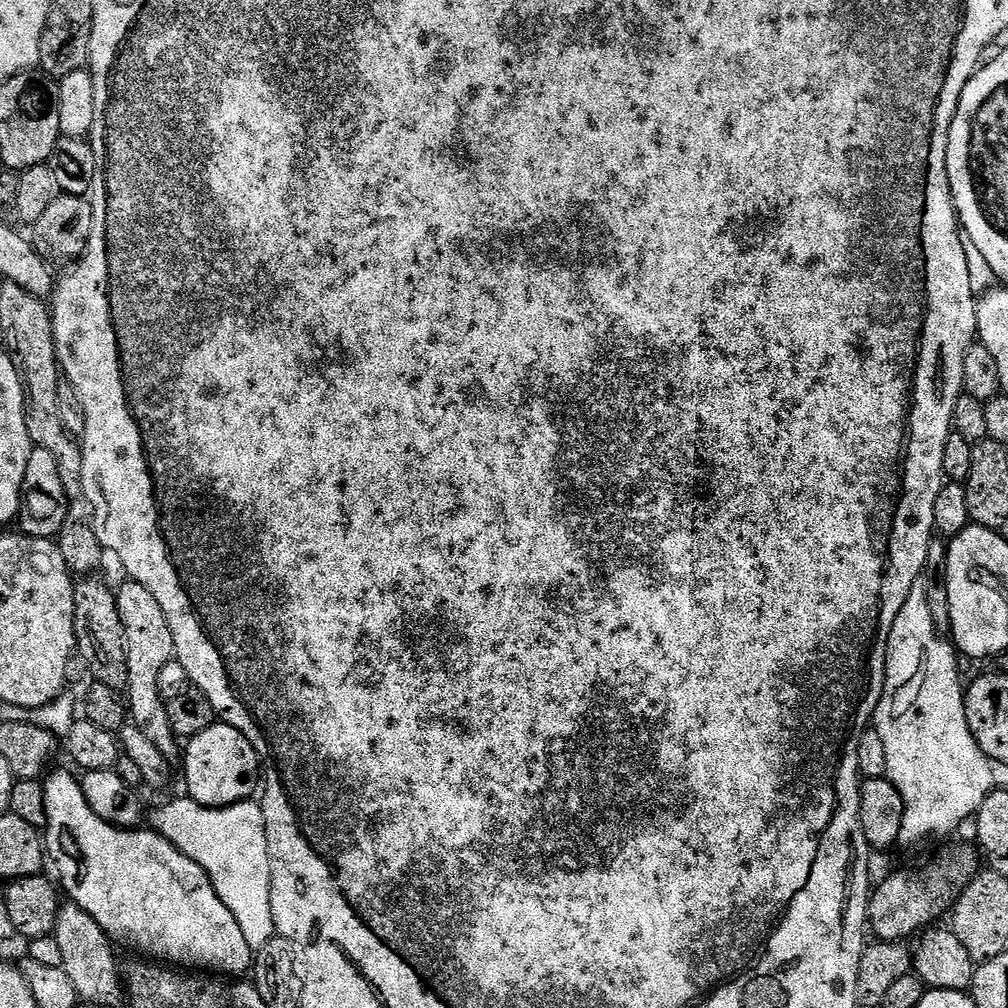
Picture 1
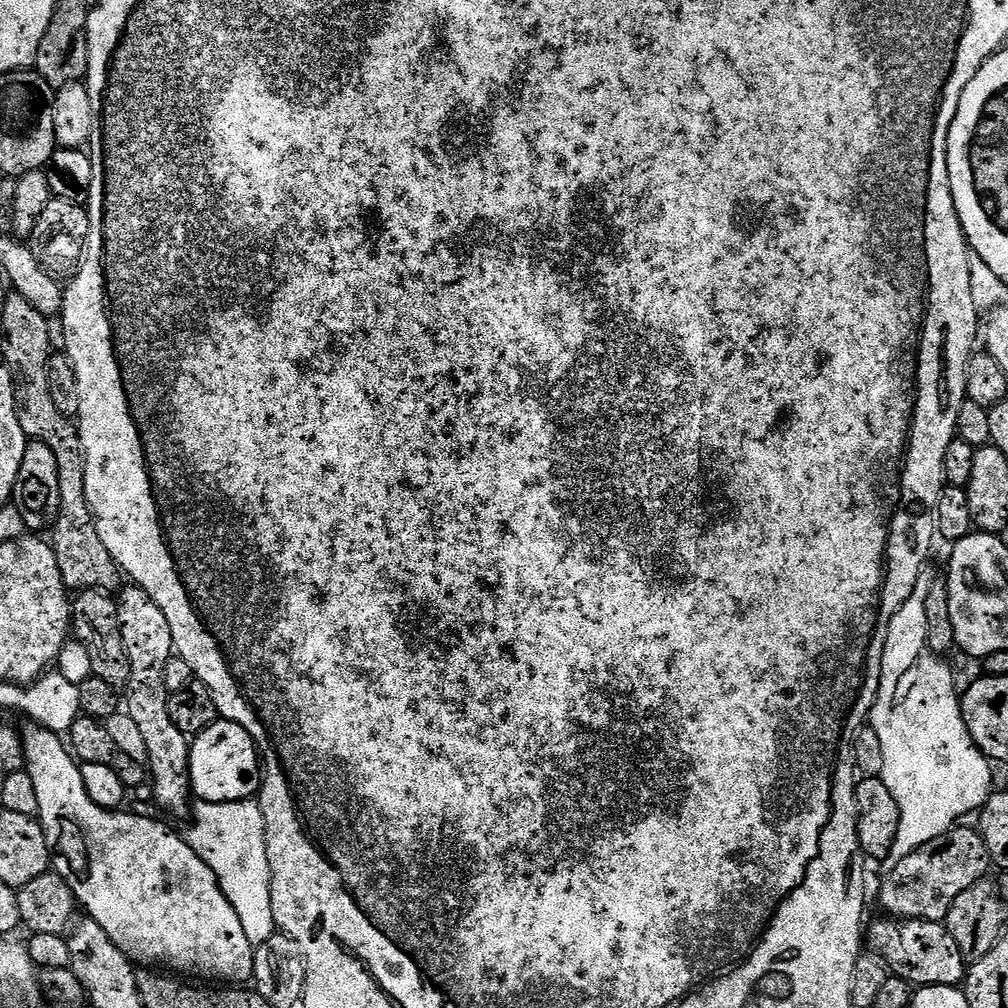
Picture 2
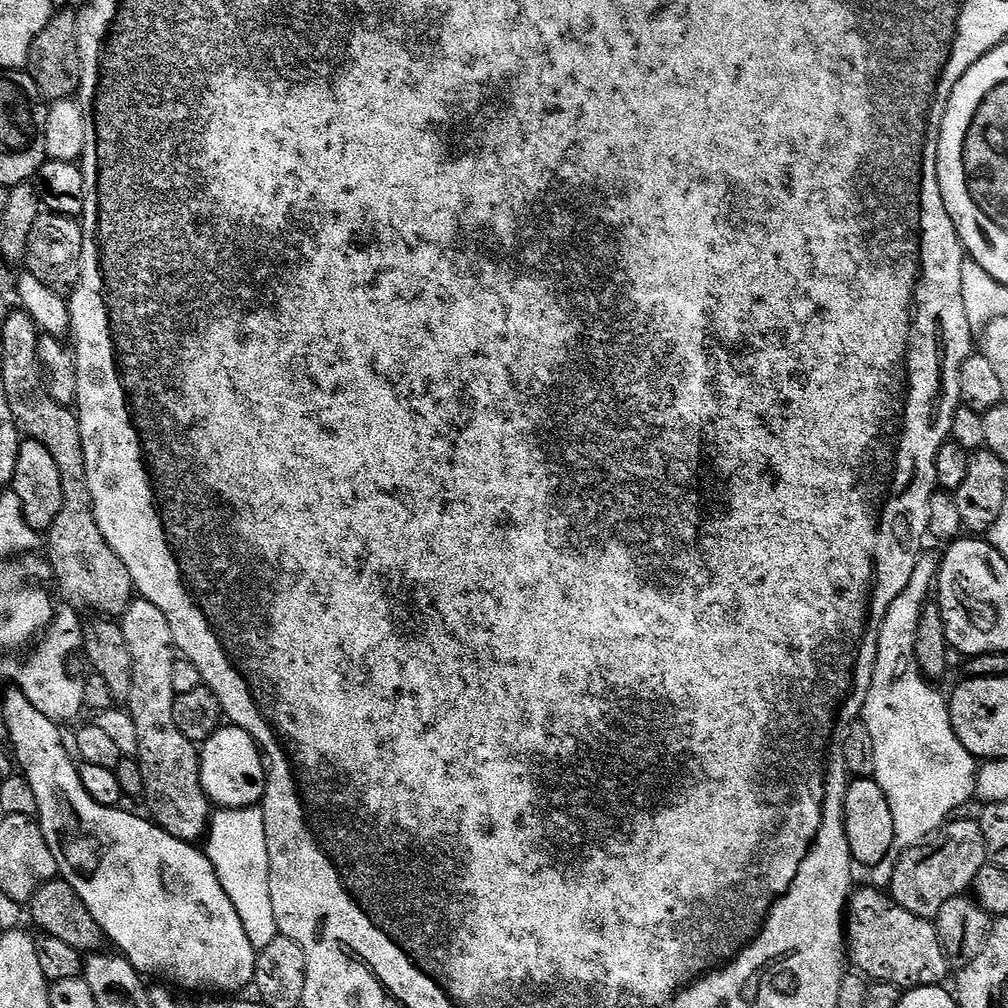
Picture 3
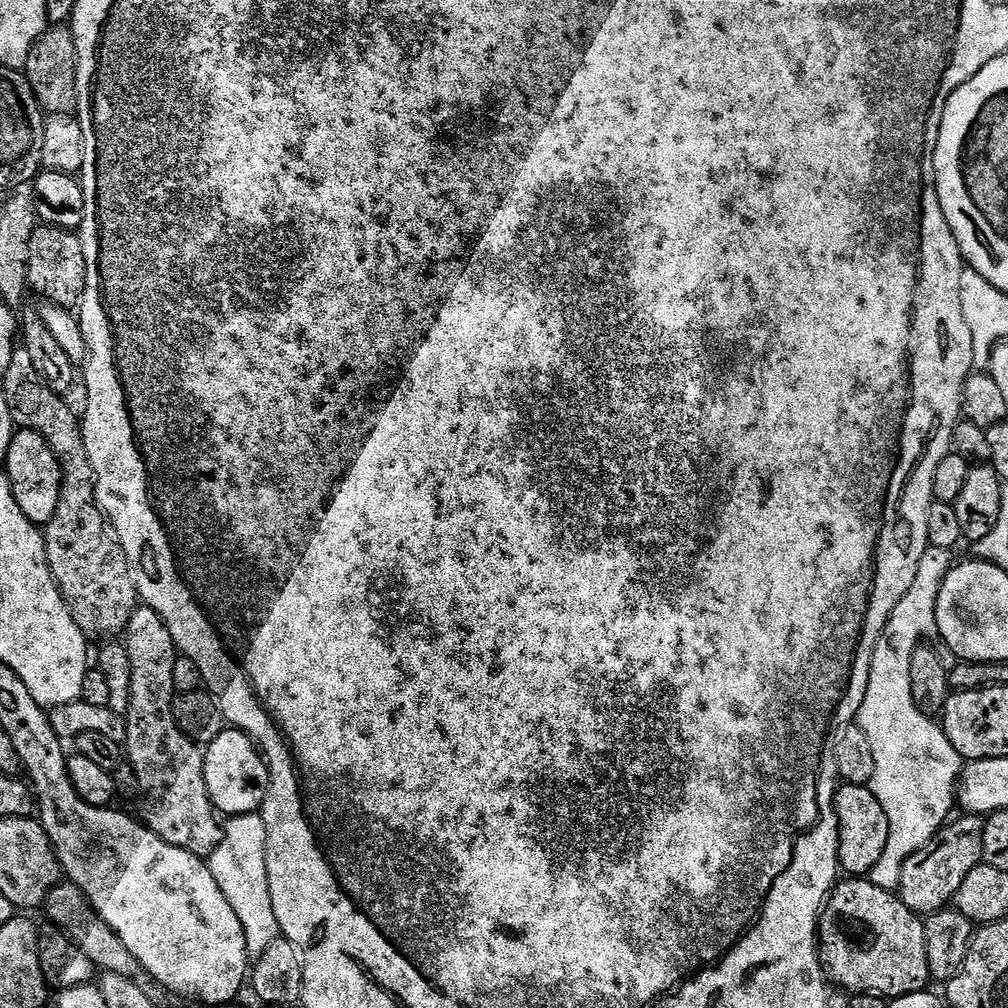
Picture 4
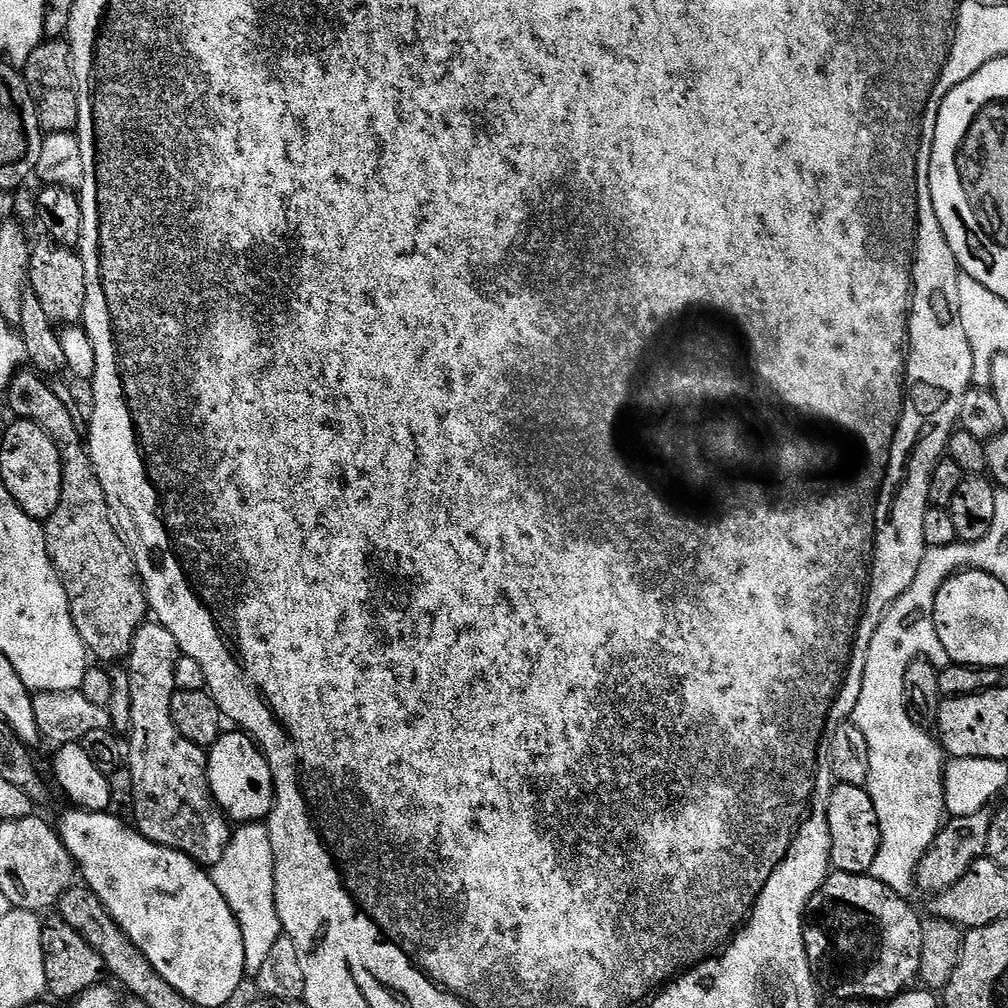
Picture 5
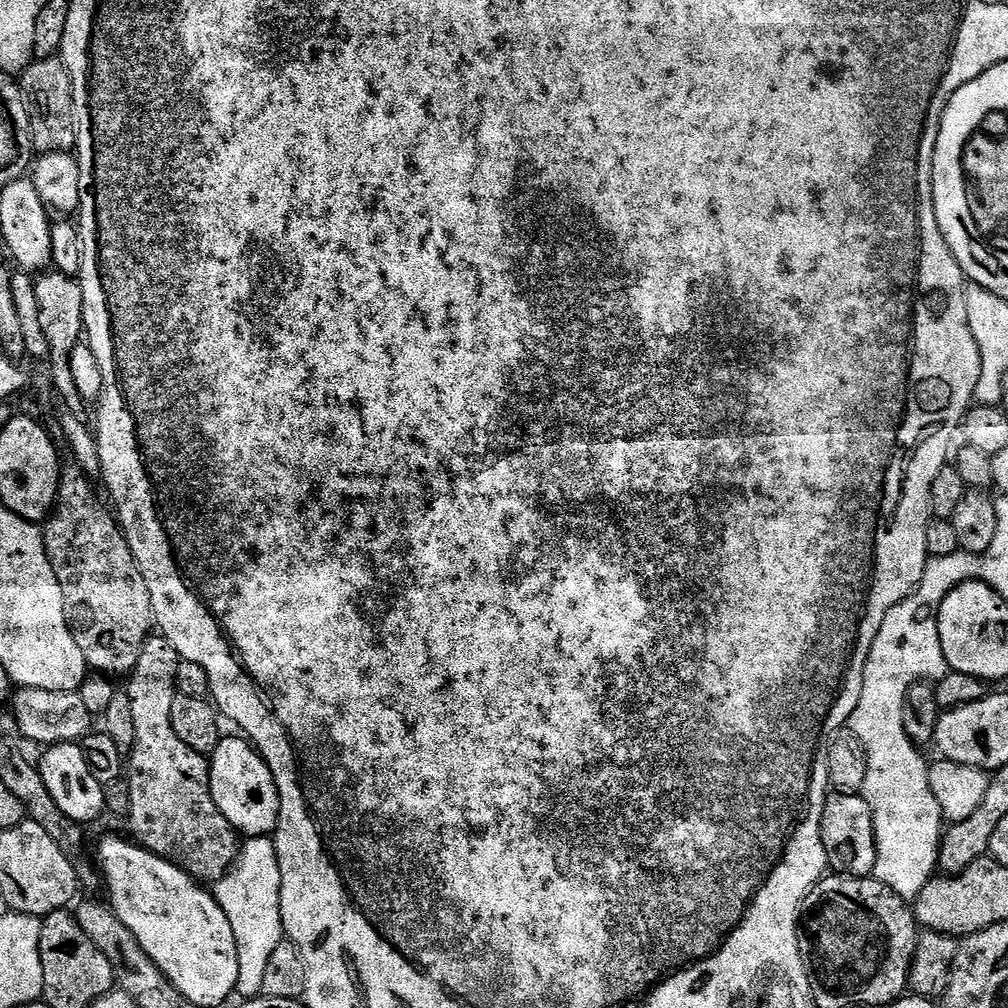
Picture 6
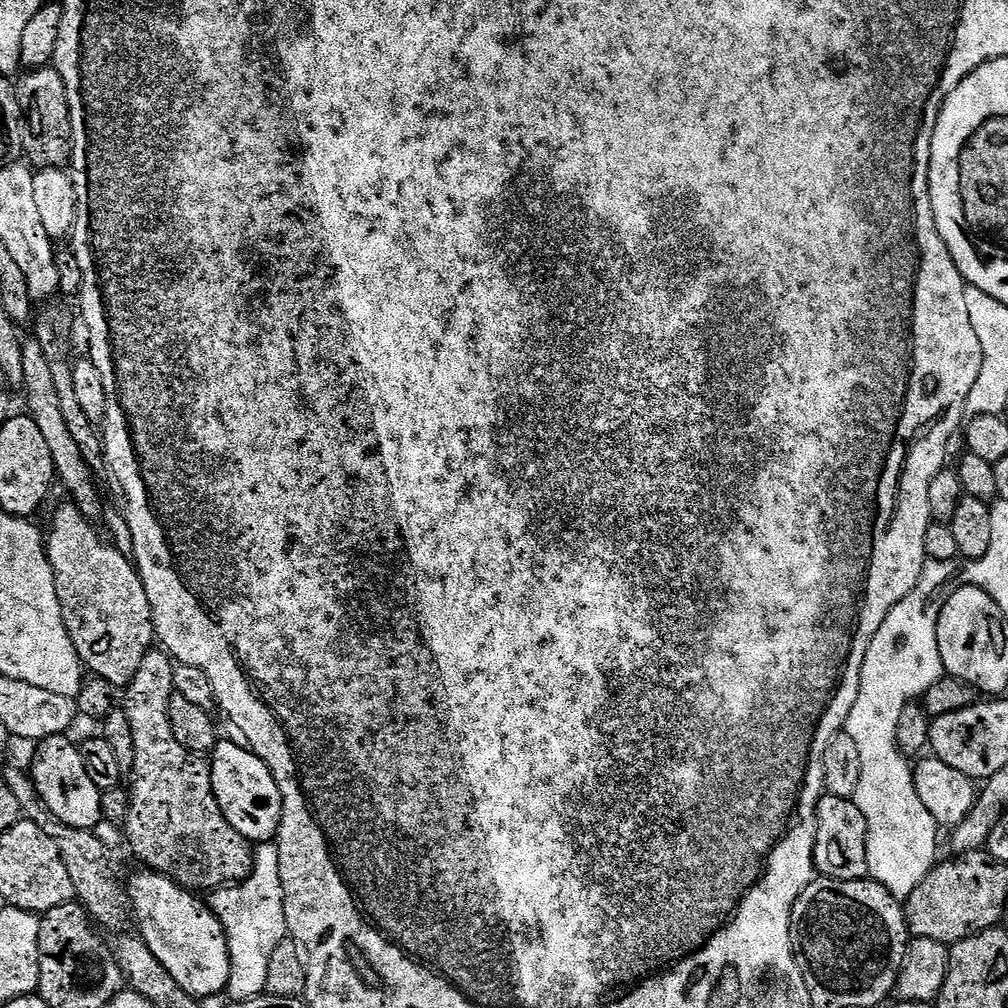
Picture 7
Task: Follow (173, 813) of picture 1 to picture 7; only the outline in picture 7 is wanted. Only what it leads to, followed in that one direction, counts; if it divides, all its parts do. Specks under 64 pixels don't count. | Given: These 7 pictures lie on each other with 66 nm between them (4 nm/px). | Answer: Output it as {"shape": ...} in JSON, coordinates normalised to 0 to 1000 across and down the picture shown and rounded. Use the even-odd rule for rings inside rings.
{"shape":[[[255,836],[249,865],[237,877],[215,881],[207,889],[210,890],[205,890],[204,896],[217,911],[226,932],[228,970],[224,988],[230,994],[251,992],[262,984],[264,961],[268,958],[268,946],[272,946],[272,938],[276,938],[287,928],[273,836]]]}

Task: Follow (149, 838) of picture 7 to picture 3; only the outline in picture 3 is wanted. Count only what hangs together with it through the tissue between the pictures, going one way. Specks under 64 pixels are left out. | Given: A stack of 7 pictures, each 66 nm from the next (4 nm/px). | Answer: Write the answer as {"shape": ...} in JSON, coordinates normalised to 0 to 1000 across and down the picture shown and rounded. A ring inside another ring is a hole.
{"shape":[[[142,593],[132,594],[131,600],[118,612],[117,618],[125,633],[125,641],[129,645],[129,657],[133,661],[133,677],[129,681],[129,692],[125,695],[125,705],[133,712],[133,721],[137,724],[137,748],[141,772],[143,773],[142,797],[147,797],[146,809],[151,816],[156,817],[165,827],[186,837],[201,834],[206,827],[208,813],[208,795],[202,787],[198,771],[198,742],[177,724],[173,716],[173,696],[176,688],[173,685],[173,657],[177,653],[177,644],[173,637],[173,629],[169,629],[169,617],[165,617],[165,609],[153,601],[153,597]]]}

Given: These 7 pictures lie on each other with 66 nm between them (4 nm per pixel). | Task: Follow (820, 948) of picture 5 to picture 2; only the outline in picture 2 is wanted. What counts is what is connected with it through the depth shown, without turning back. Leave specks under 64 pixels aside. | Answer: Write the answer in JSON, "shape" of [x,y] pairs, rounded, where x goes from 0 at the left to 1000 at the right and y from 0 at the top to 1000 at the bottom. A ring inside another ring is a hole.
{"shape":[[[876,911],[860,918],[859,937],[872,948],[888,967],[906,978],[955,977],[958,971],[958,953],[954,942],[936,916],[927,913],[894,913]]]}

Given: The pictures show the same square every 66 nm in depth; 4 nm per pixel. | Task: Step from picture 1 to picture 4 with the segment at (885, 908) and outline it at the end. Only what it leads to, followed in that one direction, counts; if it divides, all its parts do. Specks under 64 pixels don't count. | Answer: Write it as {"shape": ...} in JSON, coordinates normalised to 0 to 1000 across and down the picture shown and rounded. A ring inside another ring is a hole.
{"shape":[[[956,808],[953,811],[953,813],[945,813],[938,817],[919,840],[907,847],[903,847],[903,851],[899,851],[899,855],[895,859],[893,880],[891,882],[893,894],[903,904],[912,907],[914,910],[920,911],[925,906],[935,905],[941,900],[942,895],[947,894],[954,875],[958,875],[958,869],[962,867],[962,863],[966,863],[975,854],[976,840],[974,839],[974,831],[976,830],[976,813],[963,808]]]}

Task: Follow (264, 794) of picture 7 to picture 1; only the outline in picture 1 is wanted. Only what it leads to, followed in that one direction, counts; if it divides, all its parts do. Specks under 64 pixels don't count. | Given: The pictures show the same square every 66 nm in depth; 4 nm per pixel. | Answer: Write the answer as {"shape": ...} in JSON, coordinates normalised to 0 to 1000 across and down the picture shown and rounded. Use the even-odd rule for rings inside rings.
{"shape":[[[212,716],[204,724],[186,735],[187,743],[183,746],[183,774],[187,777],[186,789],[205,802],[222,802],[226,798],[234,798],[237,794],[245,794],[250,785],[260,778],[260,755],[258,747],[251,735],[239,728],[236,723],[221,716]]]}

